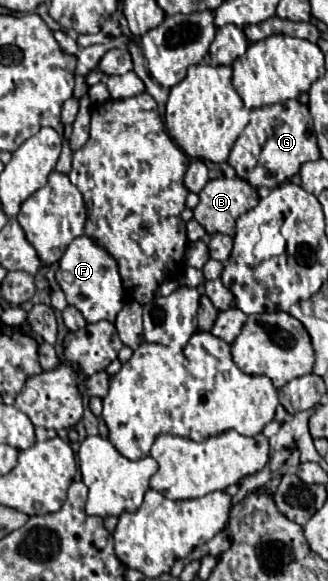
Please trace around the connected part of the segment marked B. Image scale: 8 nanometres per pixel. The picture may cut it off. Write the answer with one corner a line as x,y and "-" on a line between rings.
216,178
216,180
210,180
202,188
200,204
194,208
194,218
206,228
208,234
220,232
220,234
234,236
236,220
244,212
252,210
256,204
258,204
258,192
246,180
242,180
242,178

